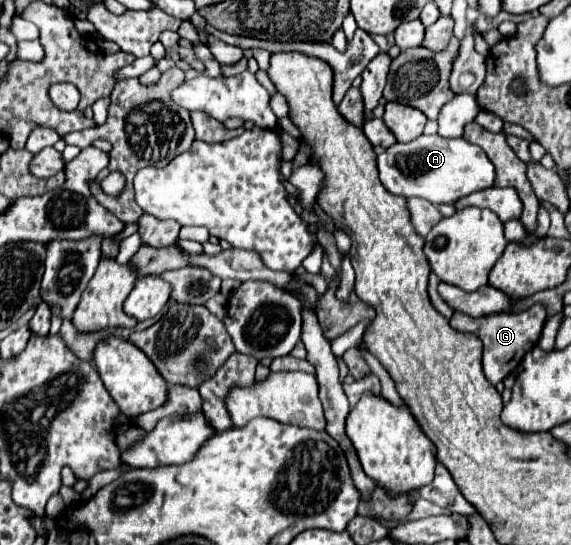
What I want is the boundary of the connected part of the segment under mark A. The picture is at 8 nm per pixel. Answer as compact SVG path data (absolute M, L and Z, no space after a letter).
M439 134L425 136L403 144L397 142L379 154L379 180L383 186L399 196L411 198L419 196L431 204L455 204L457 200L487 190L495 184L495 166L479 150L479 146L467 142L465 138L441 138Z

